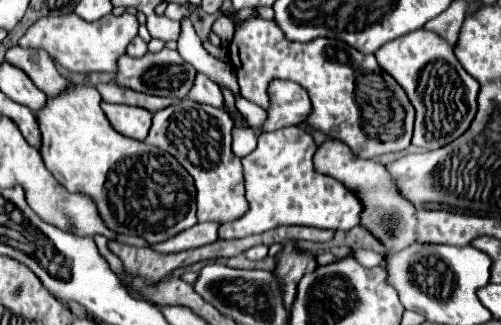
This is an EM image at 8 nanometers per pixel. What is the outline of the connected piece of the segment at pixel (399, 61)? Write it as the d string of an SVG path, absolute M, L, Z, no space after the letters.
M421 28L419 32L409 32L407 36L399 36L399 40L391 40L391 44L385 44L375 52L375 58L381 68L403 86L417 110L413 134L415 146L429 150L443 148L467 132L477 112L475 96L479 92L479 82L465 72L445 38Z

